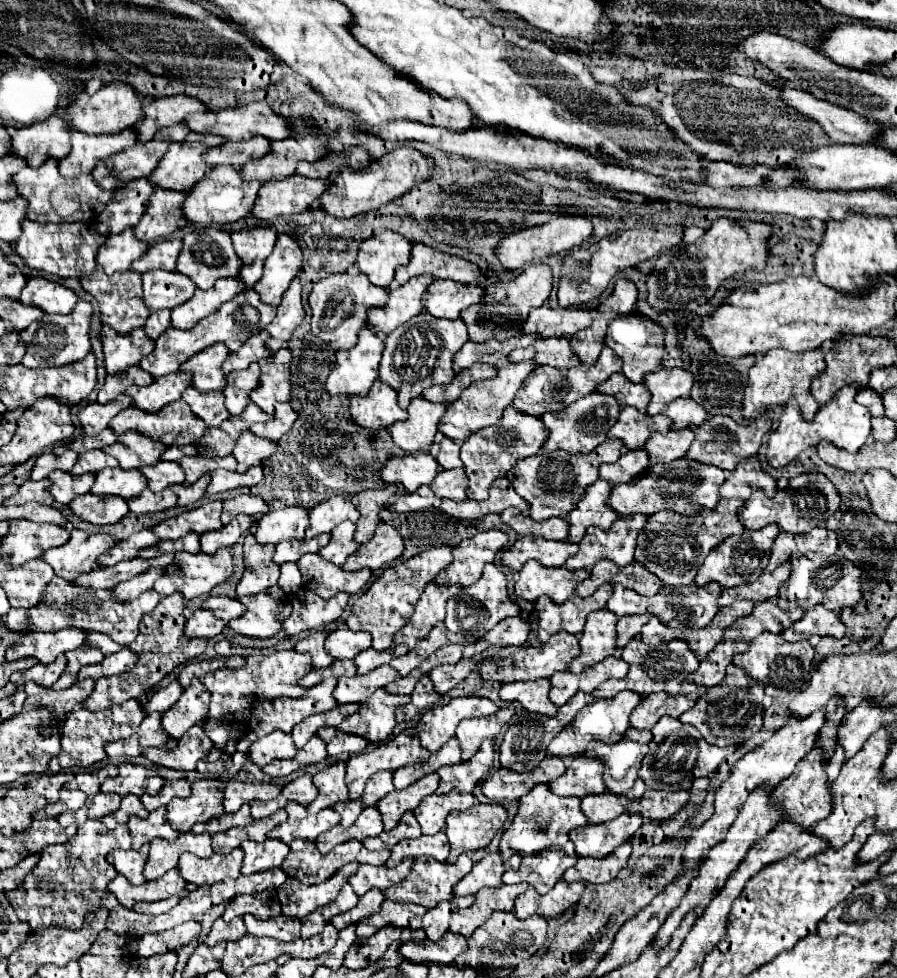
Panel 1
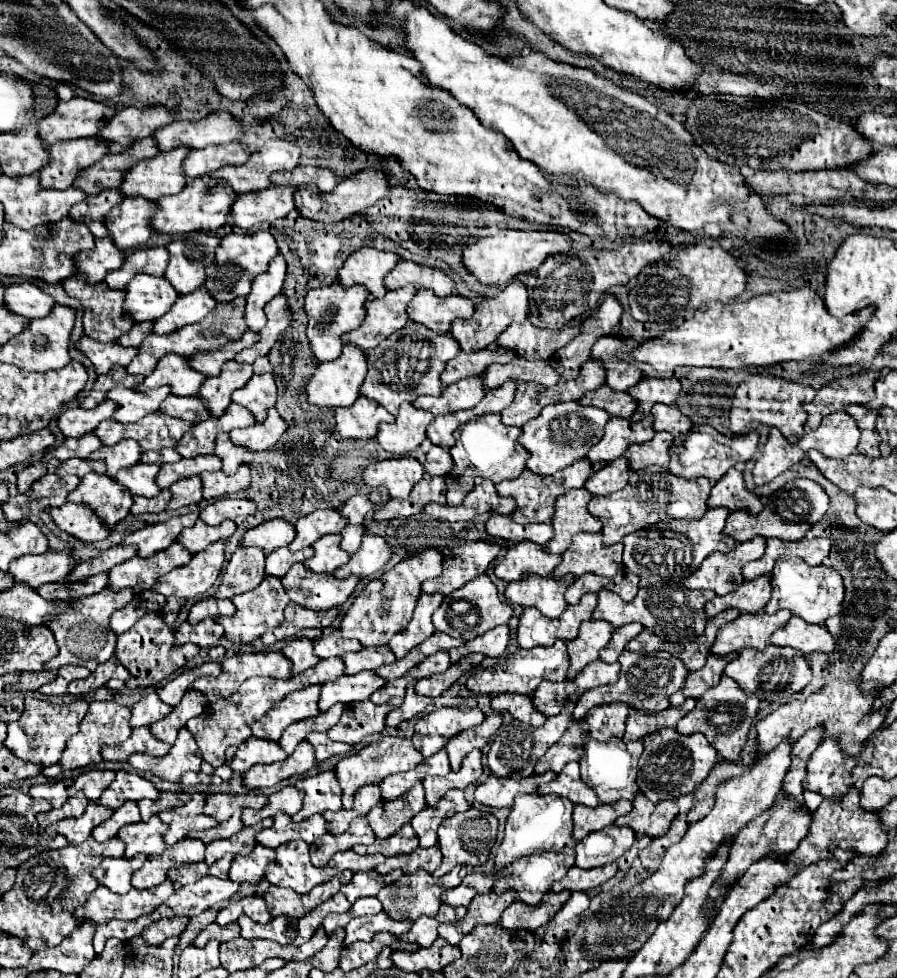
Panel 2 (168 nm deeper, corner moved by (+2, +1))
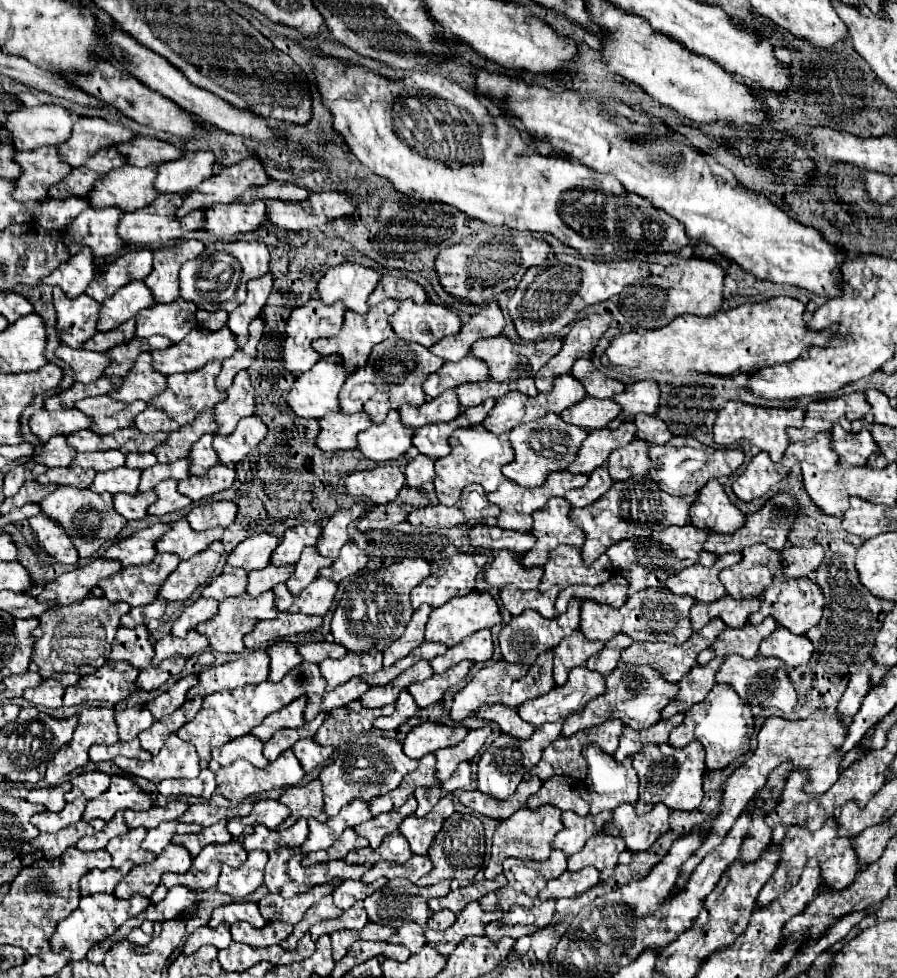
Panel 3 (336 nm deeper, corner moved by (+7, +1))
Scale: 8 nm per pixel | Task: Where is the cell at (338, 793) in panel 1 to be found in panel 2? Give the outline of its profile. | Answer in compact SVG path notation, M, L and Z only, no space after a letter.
M322 772L312 778L298 780L294 786L304 792L304 806L294 816L296 822L300 822L312 814L322 814L326 810L336 812L342 808L342 788L340 788L334 772Z

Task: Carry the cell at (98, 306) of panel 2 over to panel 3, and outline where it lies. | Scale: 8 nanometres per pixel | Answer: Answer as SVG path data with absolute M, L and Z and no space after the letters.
M53 286L53 302L57 306L57 330L65 344L81 348L89 338L97 334L101 304L91 296L81 294L71 300L59 286Z

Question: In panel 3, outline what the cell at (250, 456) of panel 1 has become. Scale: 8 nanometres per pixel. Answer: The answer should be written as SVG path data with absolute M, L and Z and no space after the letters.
M205 434L197 442L197 446L193 446L193 450L189 454L189 460L193 462L193 474L197 474L197 476L207 474L213 466L219 464L217 452L213 448L213 434Z

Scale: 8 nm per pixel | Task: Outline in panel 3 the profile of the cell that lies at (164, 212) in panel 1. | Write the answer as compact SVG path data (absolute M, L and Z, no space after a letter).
M89 208L81 212L67 228L63 228L63 242L71 254L77 254L83 246L89 246L97 258L113 256L123 250L125 242L117 234L117 224L123 212L111 208Z

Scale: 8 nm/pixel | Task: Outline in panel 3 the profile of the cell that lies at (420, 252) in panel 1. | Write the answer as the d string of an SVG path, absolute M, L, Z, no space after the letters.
M383 276L381 282L377 284L377 288L371 292L369 296L369 306L375 306L377 302L383 302L387 298L395 298L395 300L405 300L405 298L413 298L419 304L425 304L429 300L425 288L409 278L393 278L393 276Z

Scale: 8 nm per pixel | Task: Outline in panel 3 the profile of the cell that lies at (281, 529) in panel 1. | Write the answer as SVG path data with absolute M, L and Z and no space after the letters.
M255 532L235 546L235 550L227 558L227 564L245 570L265 568L277 546L279 546L279 538L275 534Z

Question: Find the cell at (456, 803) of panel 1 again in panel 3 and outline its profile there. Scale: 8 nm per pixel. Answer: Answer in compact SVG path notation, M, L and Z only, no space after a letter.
M445 796L441 798L441 802L425 816L425 818L417 818L417 816L409 816L401 822L399 832L407 838L411 852L413 854L427 854L433 838L437 836L437 830L441 830L443 822L455 812L455 804L453 804L453 796Z

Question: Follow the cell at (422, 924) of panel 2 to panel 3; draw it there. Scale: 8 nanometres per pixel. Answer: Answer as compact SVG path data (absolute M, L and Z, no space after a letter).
M405 922L401 928L397 928L397 932L387 942L401 944L401 946L409 948L411 952L417 952L417 950L421 950L421 946L425 946L423 932L425 932L425 928L419 926L417 922Z

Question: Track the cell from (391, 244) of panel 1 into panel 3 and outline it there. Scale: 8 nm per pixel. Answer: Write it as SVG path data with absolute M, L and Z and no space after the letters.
M345 262L329 268L327 274L321 278L317 290L321 294L319 298L325 304L341 300L345 308L365 314L369 310L367 298L379 280L381 280L379 270L355 262Z

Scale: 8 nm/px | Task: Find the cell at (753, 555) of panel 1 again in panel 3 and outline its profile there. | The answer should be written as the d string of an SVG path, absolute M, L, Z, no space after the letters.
M731 552L731 554L719 556L717 564L711 568L693 564L677 572L673 578L669 578L665 586L675 594L689 594L697 602L715 602L725 594L725 586L719 582L719 572L727 566L737 564L739 560L741 560L741 554Z

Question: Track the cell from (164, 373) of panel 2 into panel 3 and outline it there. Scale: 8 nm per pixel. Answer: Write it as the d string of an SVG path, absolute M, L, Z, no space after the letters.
M151 352L141 354L137 358L137 366L123 378L123 386L115 392L111 392L111 398L117 398L121 402L135 402L145 400L151 402L161 396L161 392L167 390L167 376L157 372L153 368L153 356Z

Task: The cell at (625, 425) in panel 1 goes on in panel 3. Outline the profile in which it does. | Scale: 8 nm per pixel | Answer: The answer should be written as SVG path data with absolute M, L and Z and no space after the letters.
M623 422L617 430L611 430L611 428L591 430L589 438L583 442L583 446L577 452L577 458L571 462L569 470L573 474L577 474L577 472L591 474L595 468L599 468L607 462L607 458L613 450L617 450L633 440L635 440L633 422Z

